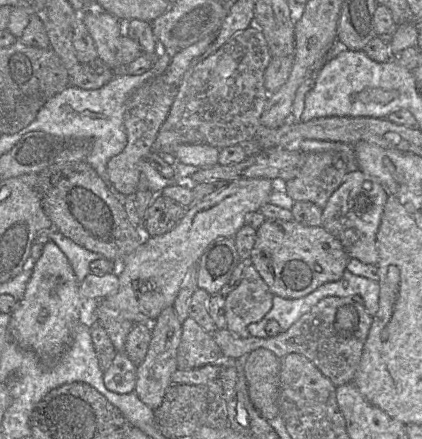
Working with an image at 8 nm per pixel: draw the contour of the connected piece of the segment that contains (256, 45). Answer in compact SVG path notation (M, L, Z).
M251 25L232 36L209 57L187 70L181 79L169 114L158 132L153 151L173 154L175 148L182 144L206 144L221 150L253 139L262 128L260 117L270 95L264 81L271 58L264 34L256 25Z

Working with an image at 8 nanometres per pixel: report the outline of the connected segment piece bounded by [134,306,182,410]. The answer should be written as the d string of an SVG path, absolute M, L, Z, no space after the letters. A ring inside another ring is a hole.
M169 306L162 310L150 327L151 341L144 360L136 367L134 392L143 403L155 410L161 405L166 390L172 384L171 377L178 369L177 349L181 341L182 323L179 321L174 307Z

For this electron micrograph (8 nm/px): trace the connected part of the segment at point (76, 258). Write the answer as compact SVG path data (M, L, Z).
M57 230L49 235L49 240L53 241L67 257L78 283L90 274L89 265L92 261L103 258L100 254L91 252L65 237Z

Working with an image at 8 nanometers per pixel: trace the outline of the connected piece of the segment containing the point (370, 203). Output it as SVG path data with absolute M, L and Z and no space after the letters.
M361 170L349 172L323 208L321 226L341 243L349 258L358 259L364 264L377 265L379 255L376 235L388 196L373 176Z

